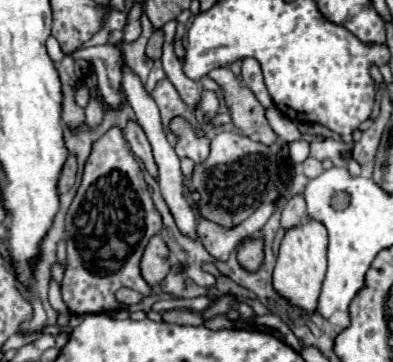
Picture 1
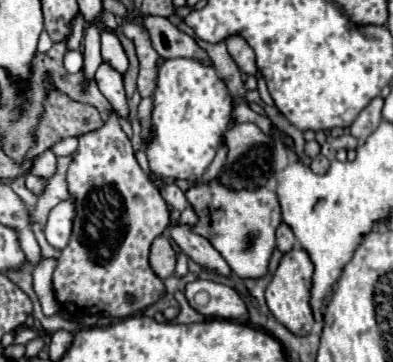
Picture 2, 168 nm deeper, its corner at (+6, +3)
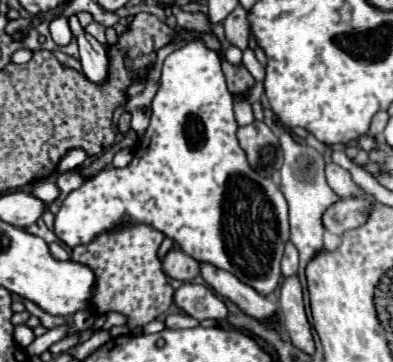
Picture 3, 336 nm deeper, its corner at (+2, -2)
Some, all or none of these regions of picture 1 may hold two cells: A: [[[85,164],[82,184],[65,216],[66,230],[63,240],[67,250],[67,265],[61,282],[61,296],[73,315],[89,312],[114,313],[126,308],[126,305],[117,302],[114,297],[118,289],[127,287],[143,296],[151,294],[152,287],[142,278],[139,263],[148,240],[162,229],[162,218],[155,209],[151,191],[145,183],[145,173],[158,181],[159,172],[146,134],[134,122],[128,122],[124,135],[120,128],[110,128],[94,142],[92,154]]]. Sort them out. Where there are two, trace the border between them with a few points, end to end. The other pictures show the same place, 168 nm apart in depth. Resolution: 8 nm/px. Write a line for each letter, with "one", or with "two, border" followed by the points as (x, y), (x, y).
A: two, border (124, 135), (130, 151), (143, 168), (144, 173)

